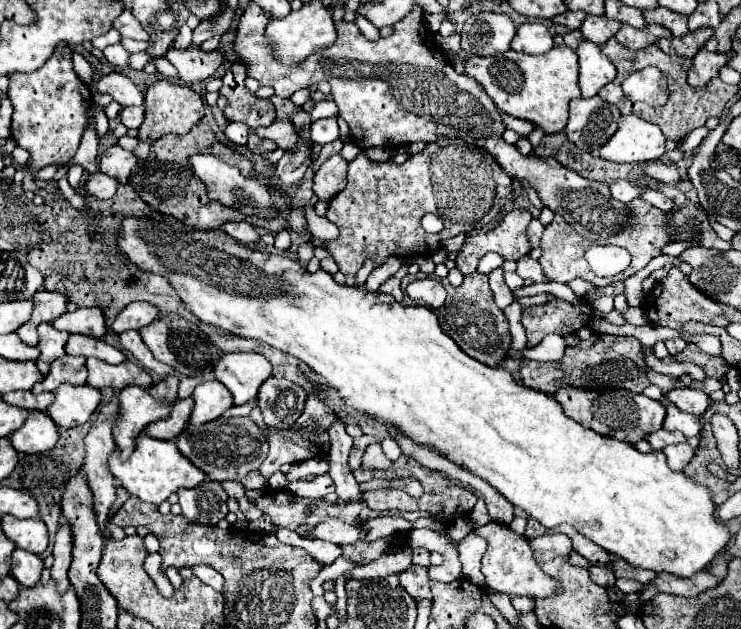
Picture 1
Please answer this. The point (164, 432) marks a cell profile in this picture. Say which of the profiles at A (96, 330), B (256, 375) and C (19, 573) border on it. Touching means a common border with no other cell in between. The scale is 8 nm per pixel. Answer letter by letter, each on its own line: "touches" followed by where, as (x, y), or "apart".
A: apart
B: apart
C: apart

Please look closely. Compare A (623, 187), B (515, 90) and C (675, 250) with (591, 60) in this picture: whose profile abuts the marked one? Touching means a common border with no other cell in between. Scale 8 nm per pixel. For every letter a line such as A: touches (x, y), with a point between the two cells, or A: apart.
A: apart
B: touches (578, 72)
C: apart

